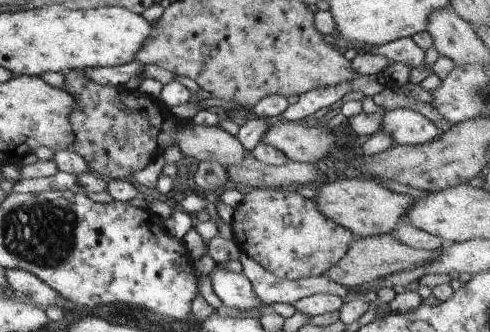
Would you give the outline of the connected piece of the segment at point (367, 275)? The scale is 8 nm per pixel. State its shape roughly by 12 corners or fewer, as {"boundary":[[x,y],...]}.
{"boundary":[[391,234],[360,238],[323,274],[348,289],[429,265],[442,254]]}

